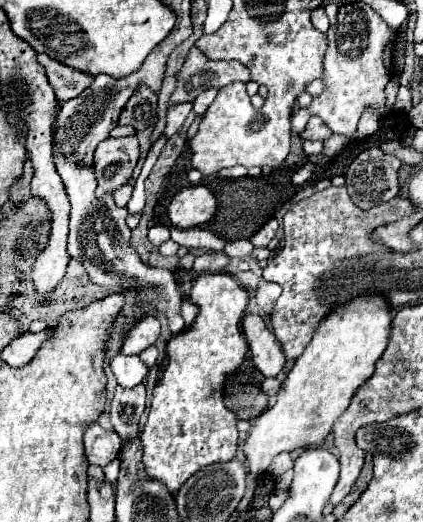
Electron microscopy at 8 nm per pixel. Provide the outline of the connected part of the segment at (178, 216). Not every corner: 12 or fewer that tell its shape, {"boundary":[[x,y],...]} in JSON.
{"boundary":[[202,185],[174,195],[173,226],[199,226],[214,217],[214,195]]}

